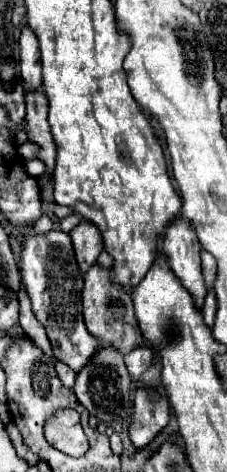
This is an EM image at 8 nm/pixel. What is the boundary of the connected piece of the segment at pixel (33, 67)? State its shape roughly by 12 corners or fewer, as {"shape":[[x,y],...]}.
{"shape":[[34,32],[20,36],[24,92],[42,88],[40,50]]}

